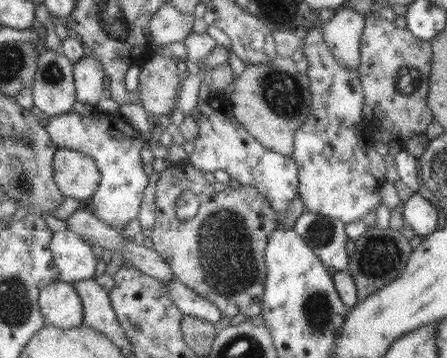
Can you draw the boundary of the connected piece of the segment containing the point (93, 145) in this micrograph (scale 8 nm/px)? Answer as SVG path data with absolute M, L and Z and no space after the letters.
M74 110L51 117L45 126L50 139L57 148L73 149L74 151L88 154L98 166L101 173L101 180L94 195L89 198L89 202L96 210L95 216L106 222L110 227L119 231L137 216L140 209L141 199L148 183L149 169L143 164L141 159L141 148L146 141L139 131L133 128L121 114L101 113L95 110L90 116L79 116Z

